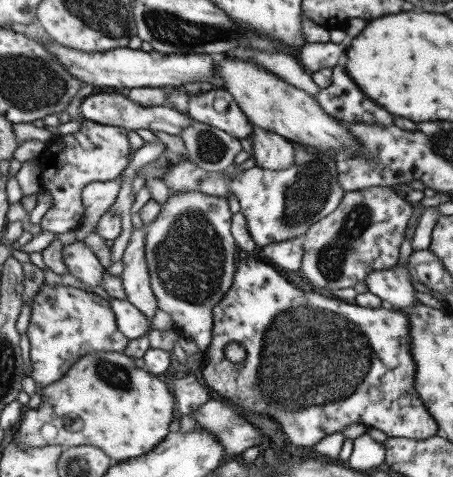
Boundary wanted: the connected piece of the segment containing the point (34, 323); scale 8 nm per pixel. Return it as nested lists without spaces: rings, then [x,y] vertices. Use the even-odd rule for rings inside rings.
[[[71,285],[43,286],[33,301],[28,335],[32,347],[32,377],[43,389],[62,380],[82,356],[104,350],[127,352],[132,342],[119,327],[111,301]]]

